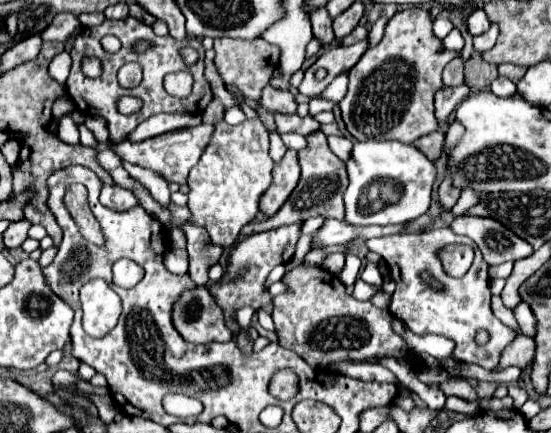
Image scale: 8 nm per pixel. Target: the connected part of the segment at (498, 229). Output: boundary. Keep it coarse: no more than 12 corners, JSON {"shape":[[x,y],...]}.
{"shape":[[457,216],[451,228],[475,240],[487,264],[533,254],[493,218]]}

